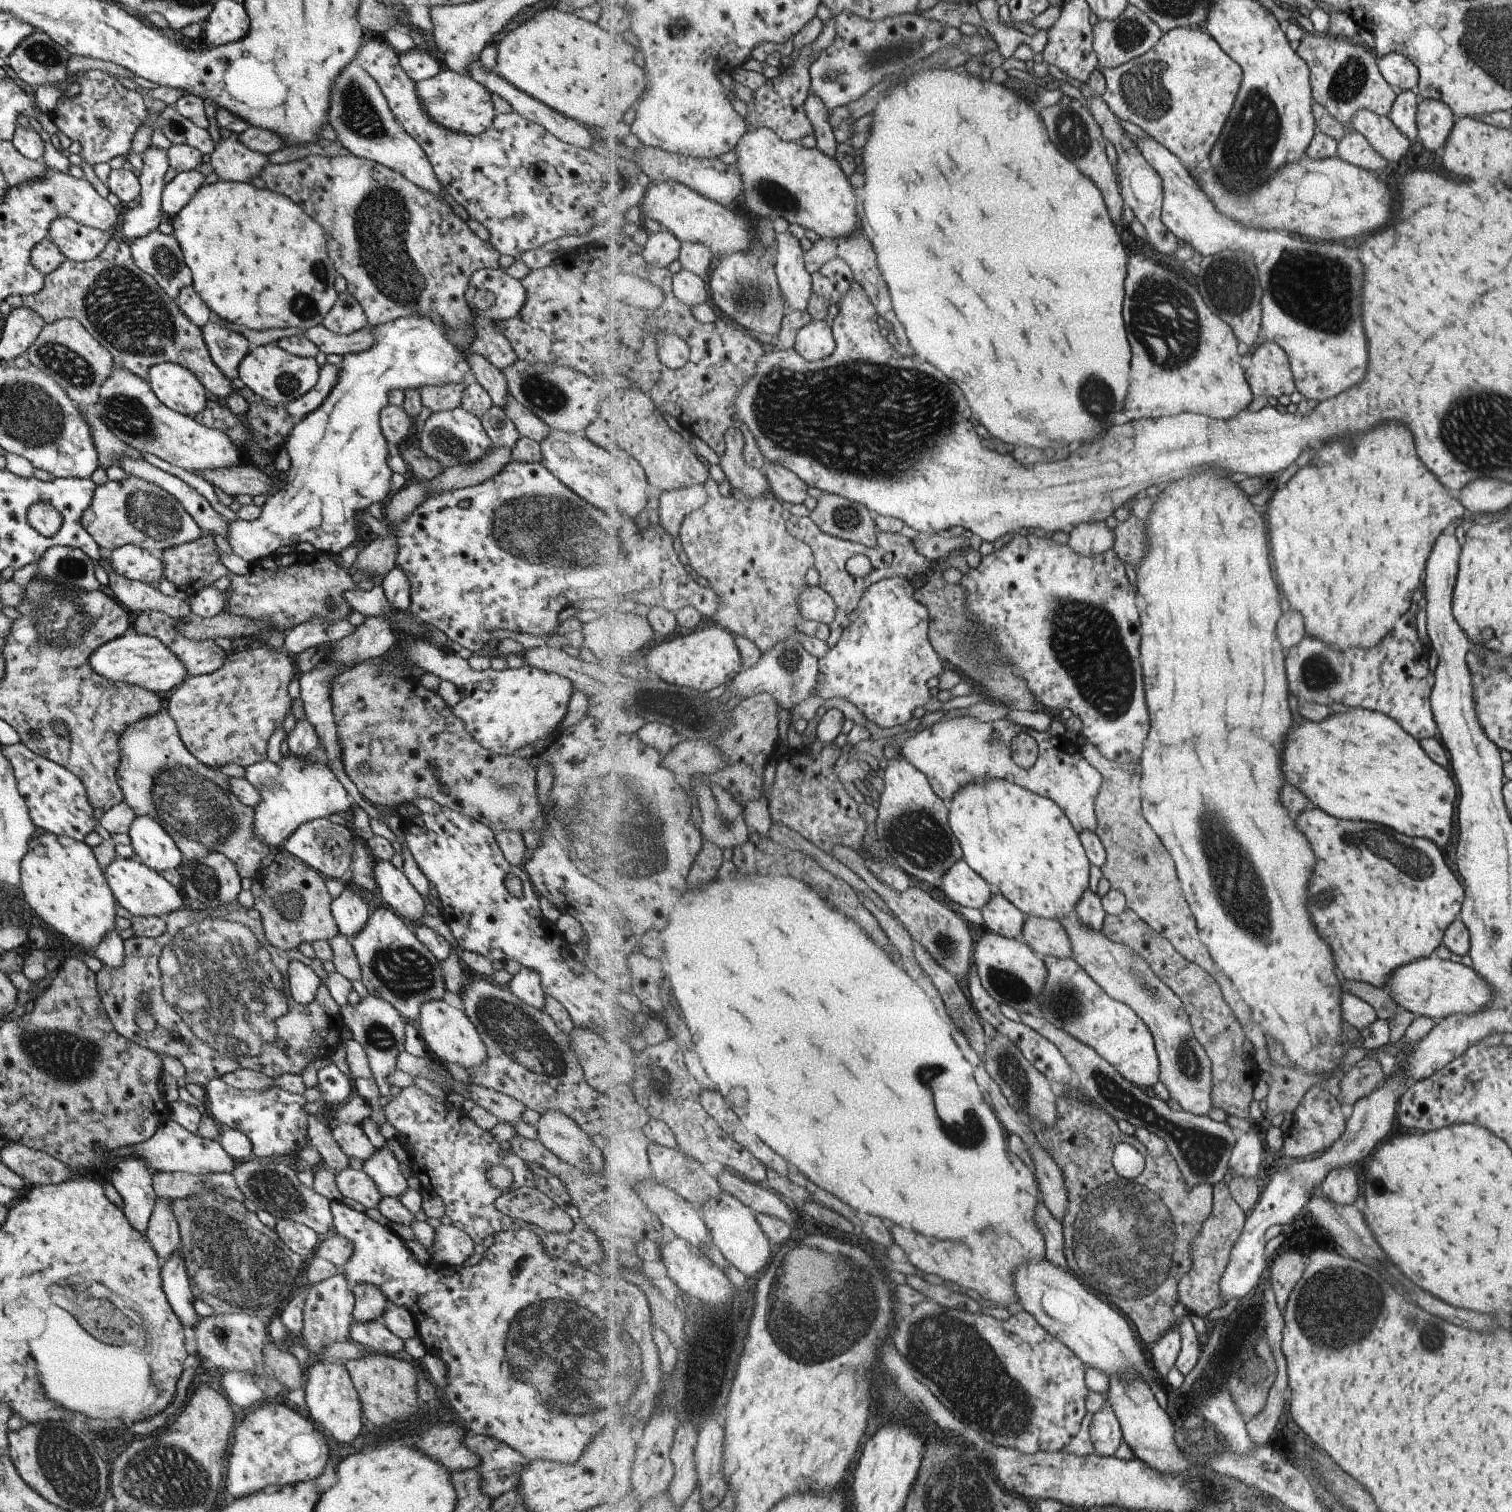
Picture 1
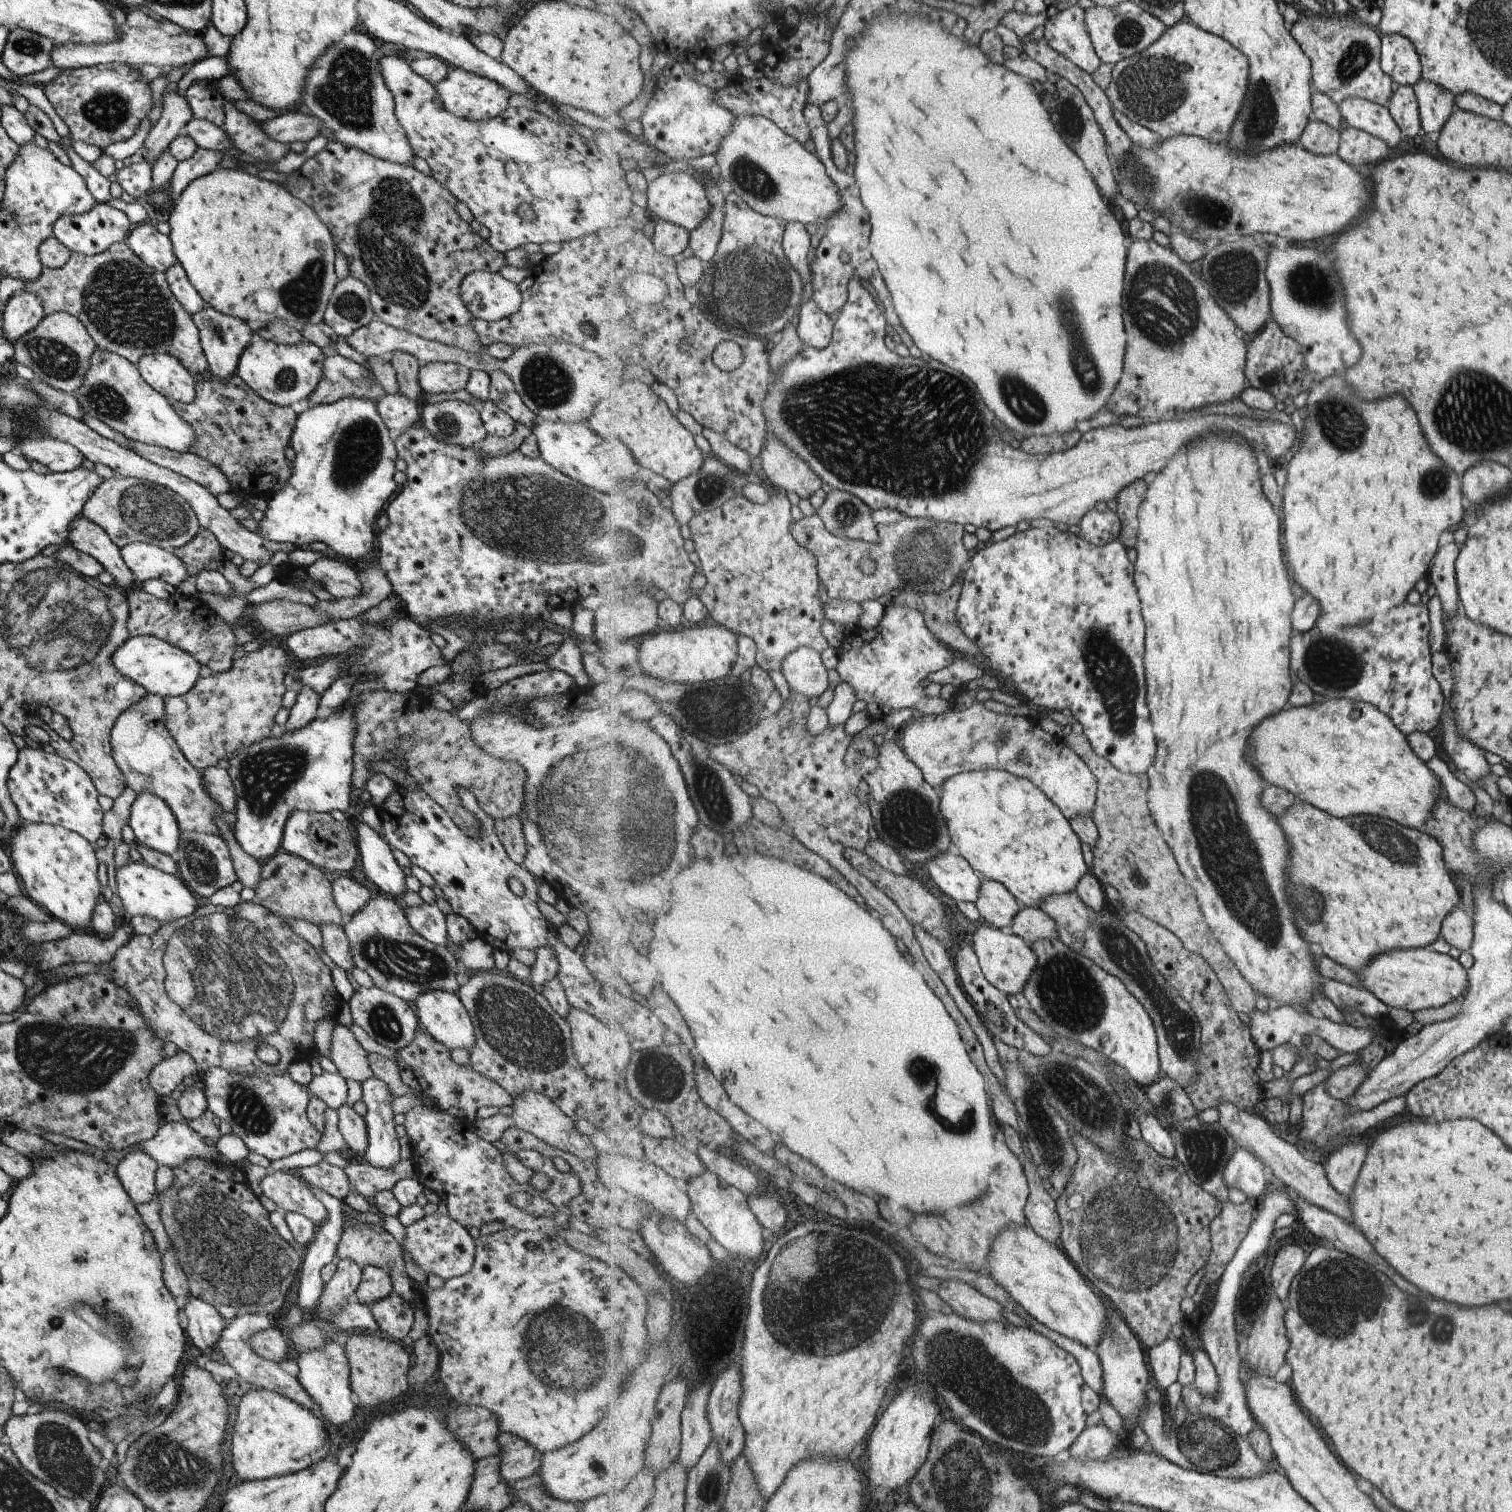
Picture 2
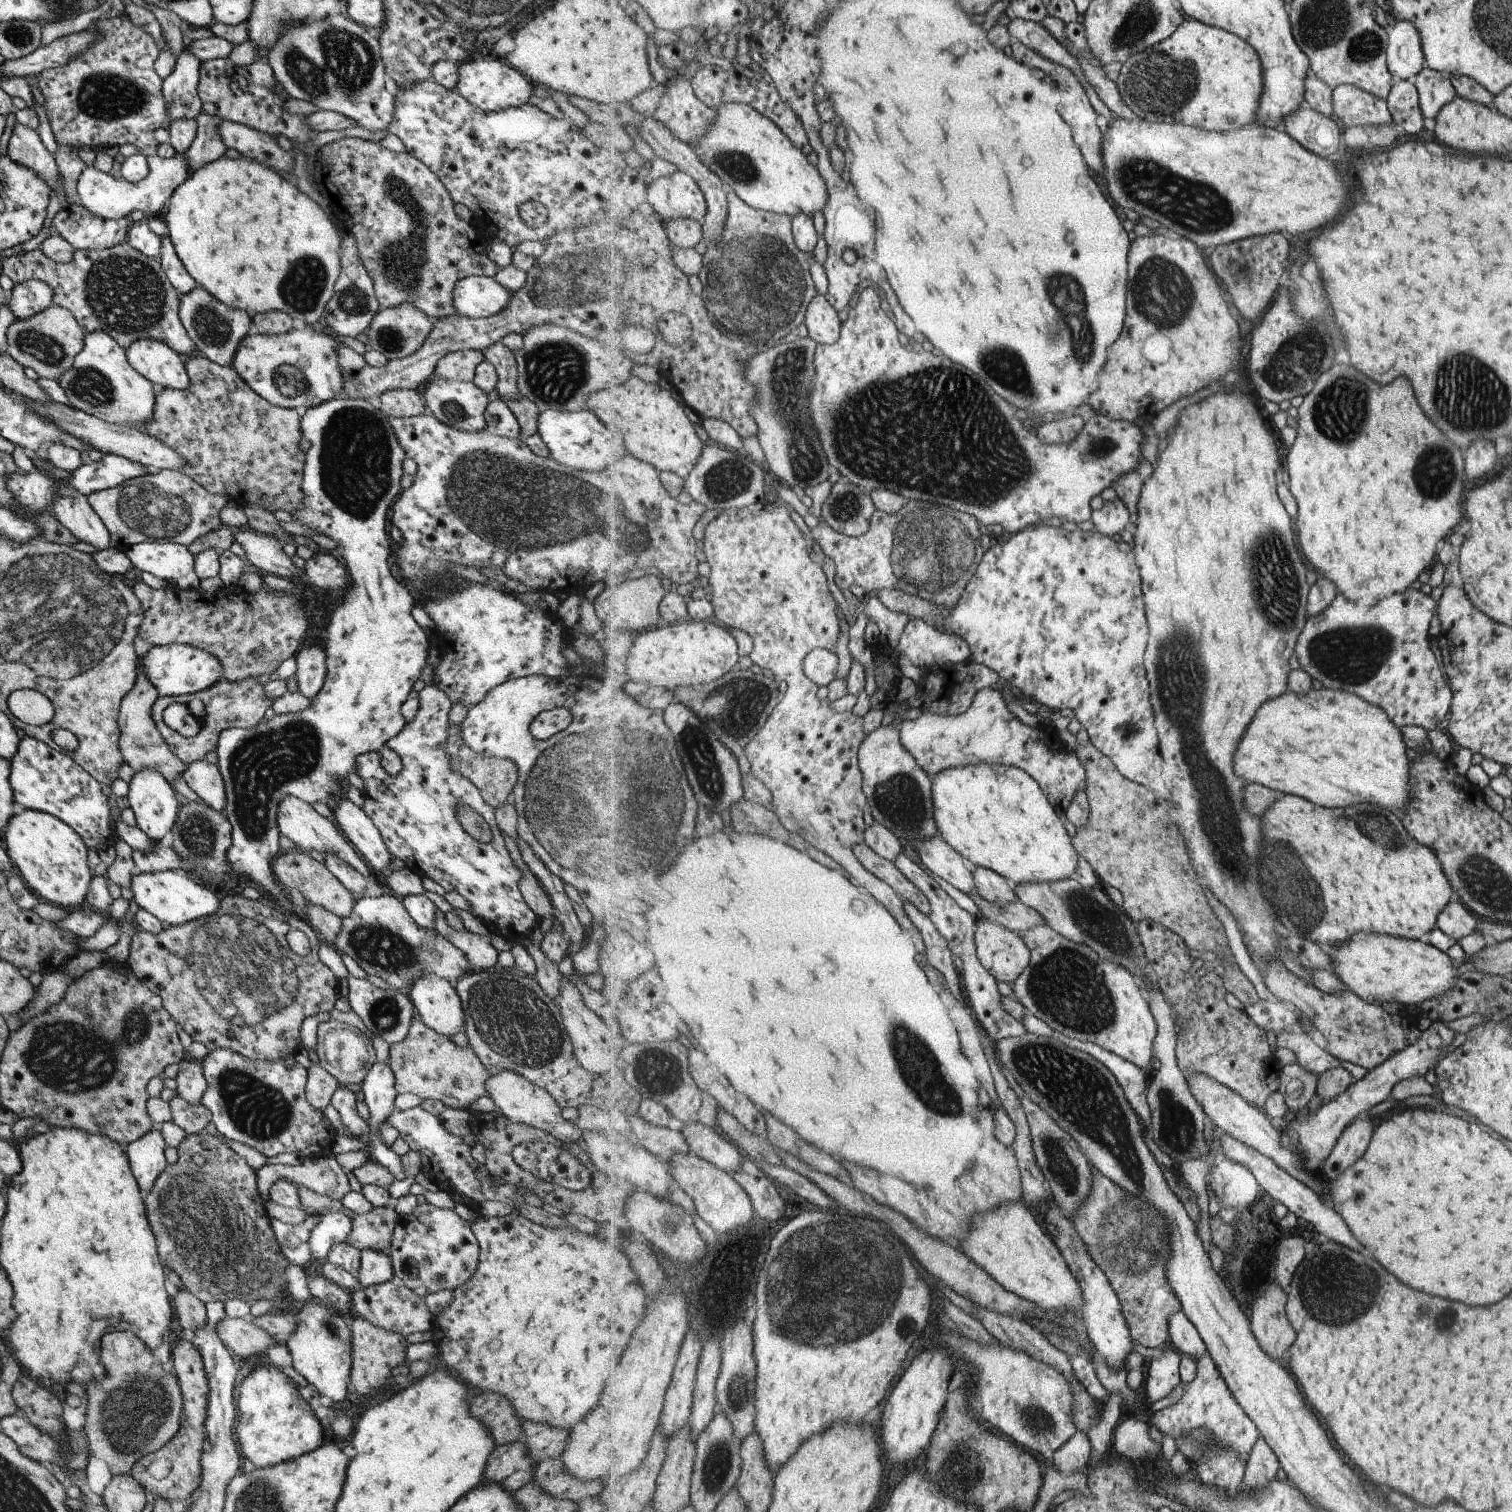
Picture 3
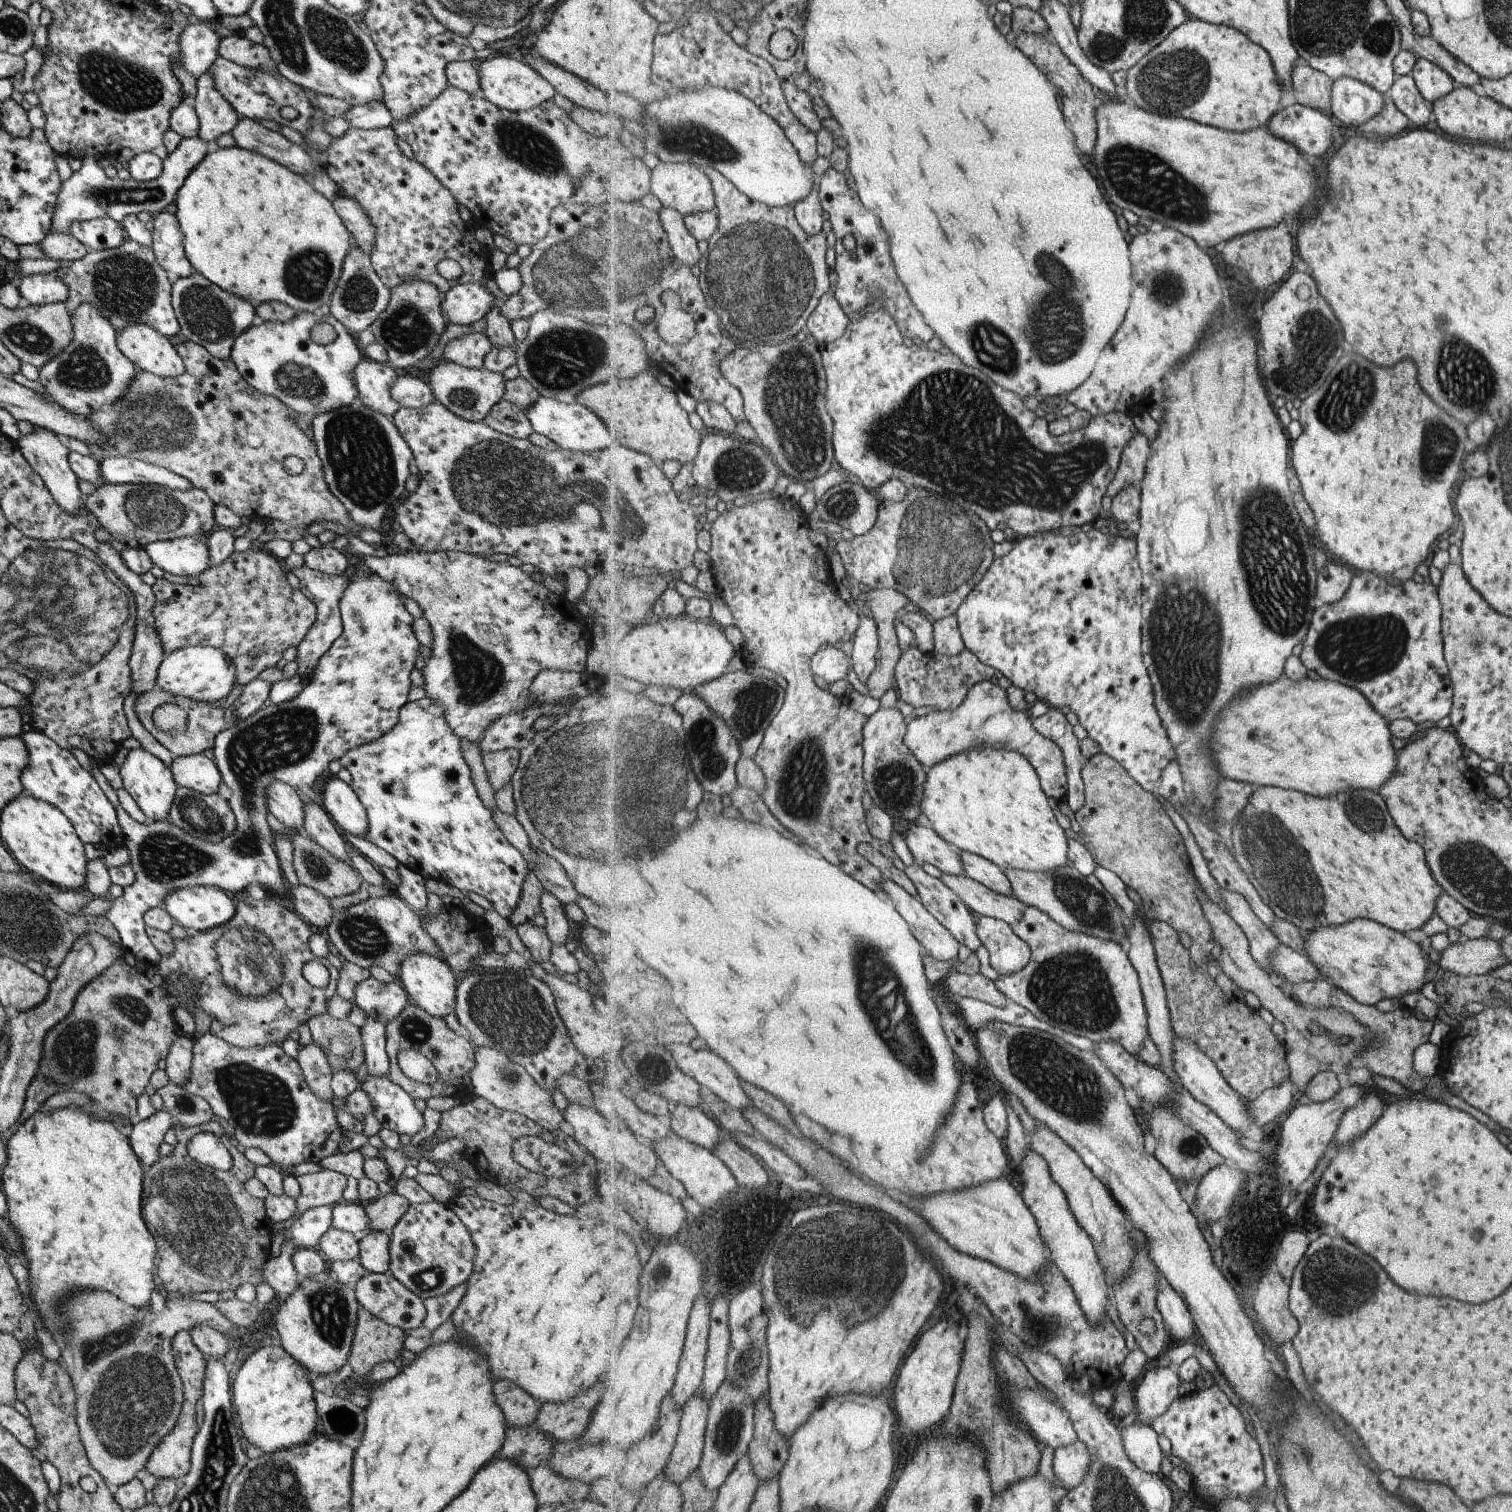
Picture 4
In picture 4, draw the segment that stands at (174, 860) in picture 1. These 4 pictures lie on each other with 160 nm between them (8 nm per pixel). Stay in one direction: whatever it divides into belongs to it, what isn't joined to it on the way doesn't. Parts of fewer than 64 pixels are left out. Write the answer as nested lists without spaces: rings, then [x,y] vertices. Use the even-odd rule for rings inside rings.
[[[141,747],[136,750],[128,750],[123,764],[119,766],[119,775],[123,782],[122,789],[131,796],[131,799],[137,804],[149,823],[168,818],[168,812],[177,787],[169,768],[164,766],[161,760],[158,760],[153,754],[149,754],[147,750],[143,750]]]

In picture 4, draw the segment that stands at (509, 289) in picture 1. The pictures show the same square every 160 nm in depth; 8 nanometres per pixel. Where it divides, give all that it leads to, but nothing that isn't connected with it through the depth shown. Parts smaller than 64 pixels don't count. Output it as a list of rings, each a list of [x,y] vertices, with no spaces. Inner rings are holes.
[[[459,282],[452,286],[446,294],[443,294],[442,300],[440,311],[443,318],[445,318],[446,322],[458,326],[469,326],[475,321],[483,319],[485,313],[495,305],[493,295],[486,289],[483,282]]]

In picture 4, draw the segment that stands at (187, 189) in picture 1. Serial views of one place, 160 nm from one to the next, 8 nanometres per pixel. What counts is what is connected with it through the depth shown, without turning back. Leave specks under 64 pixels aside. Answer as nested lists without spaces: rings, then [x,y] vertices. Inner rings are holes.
[[[203,71],[196,78],[196,89],[196,96],[190,102],[199,121],[197,136],[213,148],[215,138],[224,132],[230,132],[240,117],[216,89],[209,71]]]

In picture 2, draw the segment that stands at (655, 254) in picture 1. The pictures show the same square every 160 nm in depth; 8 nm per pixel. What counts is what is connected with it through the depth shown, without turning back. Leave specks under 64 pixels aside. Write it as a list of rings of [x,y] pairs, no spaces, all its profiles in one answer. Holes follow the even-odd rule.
[[[662,221],[654,227],[656,249],[667,256],[675,258],[690,246],[692,232],[687,227],[671,221]]]

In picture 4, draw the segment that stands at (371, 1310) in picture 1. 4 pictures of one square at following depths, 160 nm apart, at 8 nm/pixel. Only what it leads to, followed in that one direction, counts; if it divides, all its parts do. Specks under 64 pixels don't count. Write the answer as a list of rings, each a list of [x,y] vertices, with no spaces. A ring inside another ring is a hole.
[[[367,1232],[358,1241],[358,1262],[369,1274],[383,1274],[389,1270],[388,1236],[384,1232]]]

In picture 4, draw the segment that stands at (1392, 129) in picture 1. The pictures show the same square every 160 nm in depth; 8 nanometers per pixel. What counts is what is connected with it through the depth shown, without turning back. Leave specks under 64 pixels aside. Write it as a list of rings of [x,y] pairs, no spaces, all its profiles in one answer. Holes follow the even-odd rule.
[[[1356,78],[1334,81],[1330,112],[1345,125],[1356,130],[1383,110],[1386,98],[1375,87]]]

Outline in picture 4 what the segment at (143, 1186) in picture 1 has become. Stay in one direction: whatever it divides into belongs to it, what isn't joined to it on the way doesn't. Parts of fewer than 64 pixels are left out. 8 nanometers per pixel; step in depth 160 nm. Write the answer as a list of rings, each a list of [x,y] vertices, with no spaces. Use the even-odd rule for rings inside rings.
[[[161,1109],[145,1120],[132,1122],[130,1129],[126,1131],[129,1147],[143,1170],[149,1168],[160,1157],[159,1145],[172,1126],[171,1116]]]

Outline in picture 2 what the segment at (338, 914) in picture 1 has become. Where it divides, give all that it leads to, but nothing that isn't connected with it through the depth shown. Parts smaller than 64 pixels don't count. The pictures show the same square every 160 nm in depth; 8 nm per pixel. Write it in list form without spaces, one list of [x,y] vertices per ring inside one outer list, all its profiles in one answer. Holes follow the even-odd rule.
[[[336,874],[331,884],[335,904],[345,919],[369,900],[367,888],[348,874]]]

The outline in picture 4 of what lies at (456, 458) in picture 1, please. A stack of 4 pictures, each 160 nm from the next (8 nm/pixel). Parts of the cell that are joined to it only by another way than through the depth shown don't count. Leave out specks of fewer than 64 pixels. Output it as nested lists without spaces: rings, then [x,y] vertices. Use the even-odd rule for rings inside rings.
[[[440,360],[429,371],[432,395],[455,416],[466,421],[481,421],[491,407],[502,398],[504,393],[503,375],[486,368],[467,368],[451,361]]]

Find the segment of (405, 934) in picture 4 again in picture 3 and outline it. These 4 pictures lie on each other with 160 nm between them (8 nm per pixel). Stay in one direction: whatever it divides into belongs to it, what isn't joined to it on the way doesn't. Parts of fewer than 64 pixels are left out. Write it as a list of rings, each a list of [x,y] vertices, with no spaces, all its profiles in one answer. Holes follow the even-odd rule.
[[[384,892],[375,898],[356,898],[350,913],[340,918],[340,929],[335,935],[332,945],[340,954],[347,954],[355,960],[355,964],[364,970],[367,975],[375,975],[390,984],[390,988],[406,992],[410,984],[421,975],[433,973],[442,979],[447,979],[452,985],[461,978],[465,972],[470,971],[467,957],[461,950],[455,948],[446,938],[443,938],[434,929],[426,929],[415,924],[407,914],[402,899],[391,892]]]

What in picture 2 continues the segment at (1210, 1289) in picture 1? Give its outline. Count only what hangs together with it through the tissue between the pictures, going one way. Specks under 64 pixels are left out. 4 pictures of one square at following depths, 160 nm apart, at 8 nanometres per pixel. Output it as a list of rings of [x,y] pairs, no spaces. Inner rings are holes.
[[[1249,1199],[1241,1204],[1227,1201],[1223,1206],[1222,1213],[1210,1224],[1212,1251],[1203,1276],[1209,1283],[1223,1276],[1254,1221],[1254,1205]]]

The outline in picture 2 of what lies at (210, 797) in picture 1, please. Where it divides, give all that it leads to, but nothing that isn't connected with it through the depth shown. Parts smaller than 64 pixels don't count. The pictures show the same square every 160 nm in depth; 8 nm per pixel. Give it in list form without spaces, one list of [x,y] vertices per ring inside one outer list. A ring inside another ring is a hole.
[[[147,692],[122,710],[110,730],[109,744],[113,760],[122,772],[126,786],[132,788],[135,794],[151,791],[167,803],[179,832],[197,831],[219,835],[211,816],[220,814],[222,817],[224,811],[203,790],[200,771],[193,768],[175,746],[175,741],[164,727],[163,711],[162,698]]]

